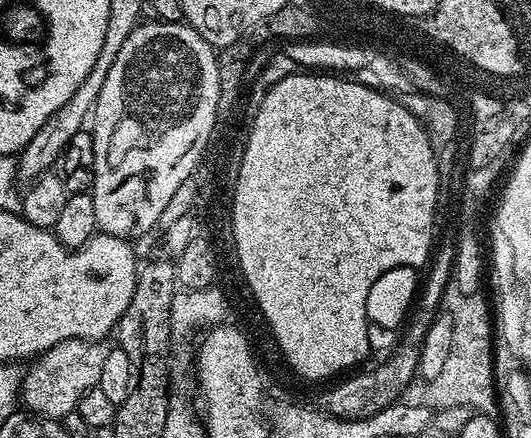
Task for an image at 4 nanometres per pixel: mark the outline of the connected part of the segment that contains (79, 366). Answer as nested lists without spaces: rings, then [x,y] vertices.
[[[71,339],[54,345],[31,364],[33,367],[28,372],[23,372],[19,386],[19,402],[23,405],[25,403],[28,406],[25,408],[31,414],[42,419],[63,421],[66,413],[74,411],[80,404],[86,392],[100,385],[109,349],[107,342],[91,339]]]

